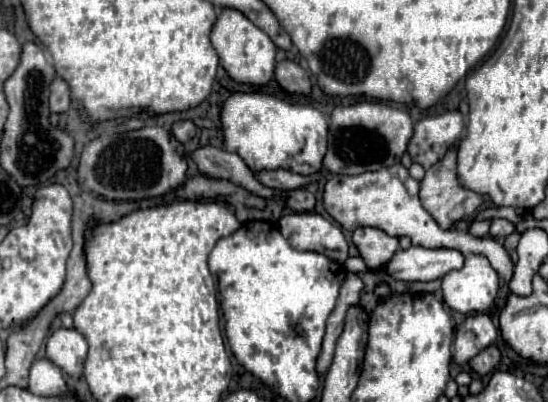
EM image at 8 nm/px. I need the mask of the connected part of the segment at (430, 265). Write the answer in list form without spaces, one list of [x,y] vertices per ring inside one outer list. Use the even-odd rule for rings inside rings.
[[[411,246],[395,252],[395,256],[381,268],[395,280],[405,282],[431,282],[443,278],[451,270],[463,268],[465,256],[449,248],[423,248]]]

